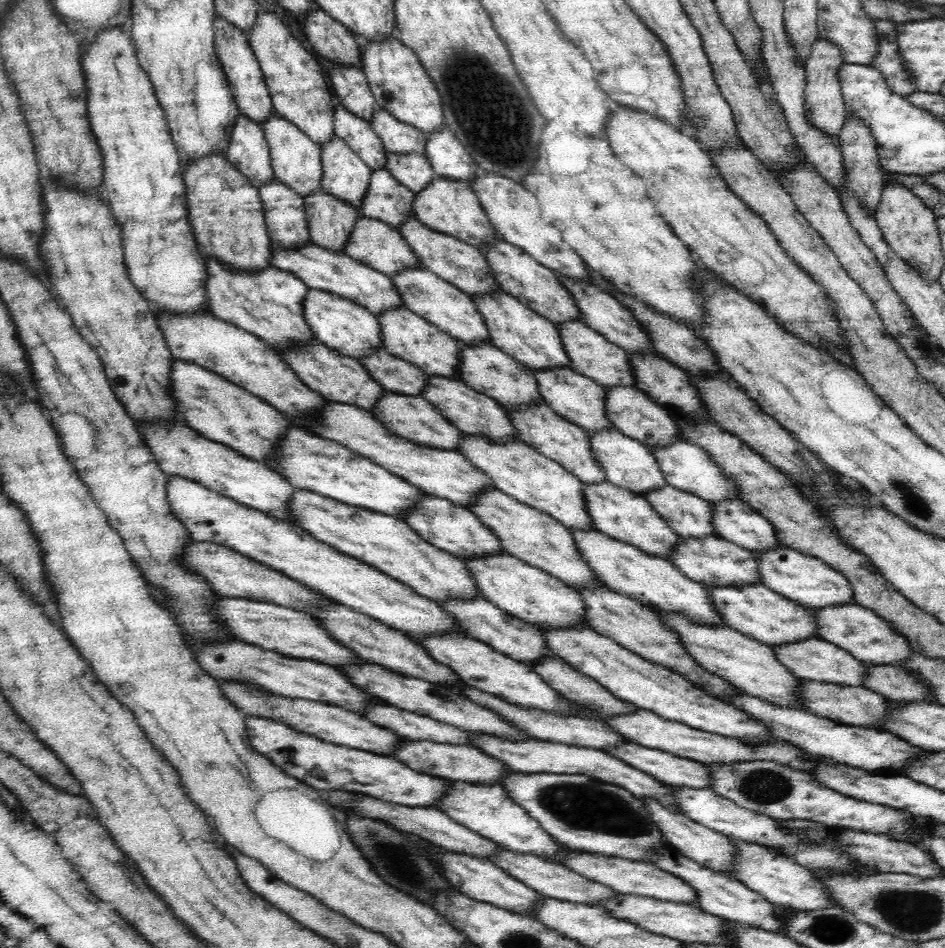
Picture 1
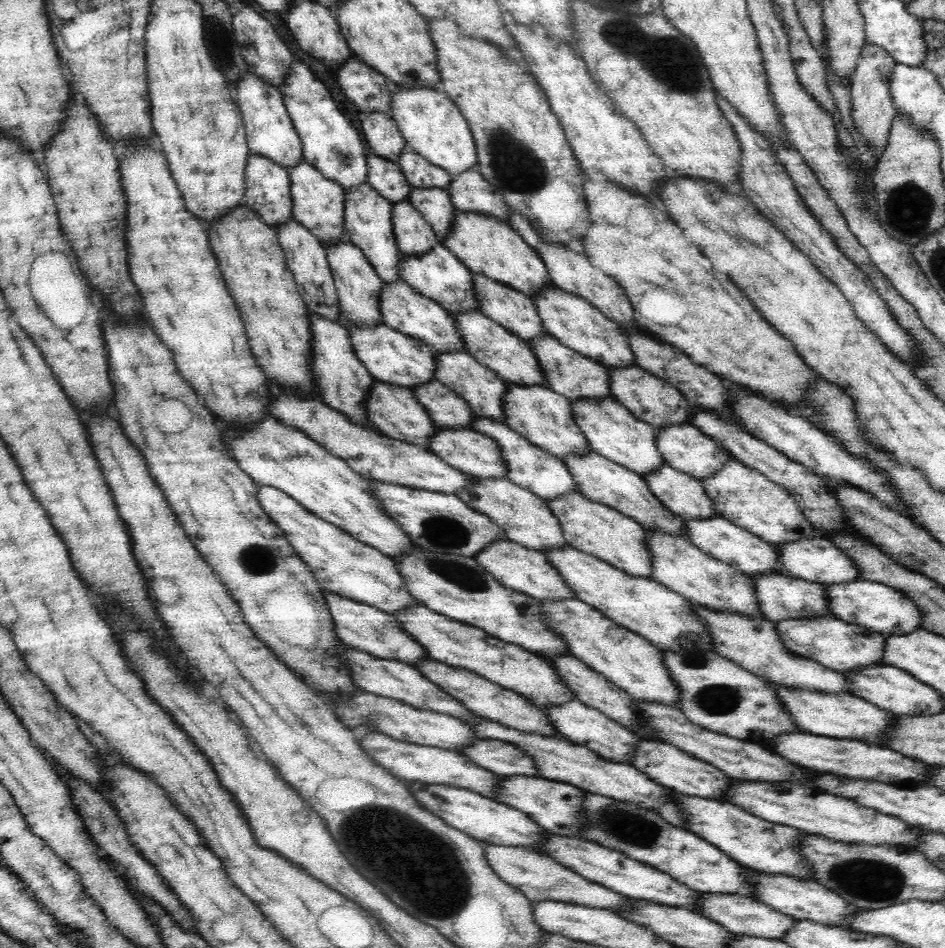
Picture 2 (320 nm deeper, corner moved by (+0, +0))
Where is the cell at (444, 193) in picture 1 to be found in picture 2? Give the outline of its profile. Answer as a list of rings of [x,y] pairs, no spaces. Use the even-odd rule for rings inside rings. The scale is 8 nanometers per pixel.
[[[456,212],[451,233],[443,242],[473,273],[508,286],[536,300],[548,286],[555,286],[539,251],[532,248],[508,223],[494,217]]]

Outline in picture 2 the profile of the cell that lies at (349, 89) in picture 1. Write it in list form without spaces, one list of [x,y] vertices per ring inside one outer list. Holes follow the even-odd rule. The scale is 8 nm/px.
[[[372,113],[362,118],[368,151],[396,164],[406,148],[405,138],[396,121],[384,113]]]

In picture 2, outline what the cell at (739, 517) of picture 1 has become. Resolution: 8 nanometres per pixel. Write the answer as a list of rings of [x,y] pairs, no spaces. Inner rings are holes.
[[[816,536],[813,539],[802,539],[785,545],[776,547],[780,555],[780,563],[784,565],[785,574],[794,578],[801,578],[808,582],[815,582],[826,585],[839,585],[862,581],[861,574],[857,569],[856,562],[852,563],[852,558],[844,554],[830,538],[826,536]]]

